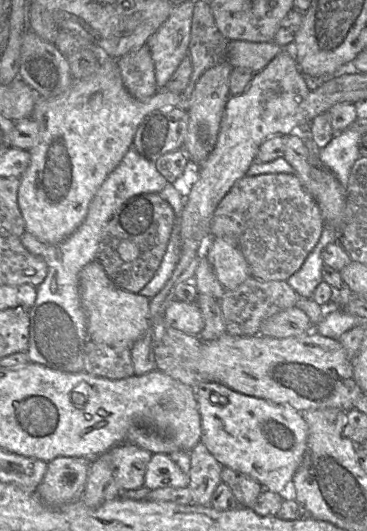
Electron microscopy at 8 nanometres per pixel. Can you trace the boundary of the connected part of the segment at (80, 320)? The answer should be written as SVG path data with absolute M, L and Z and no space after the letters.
M131 147L98 189L83 223L69 237L58 244L48 244L27 231L20 236L24 247L32 254L42 257L48 265L45 280L36 288L35 304L28 311L30 326L27 355L30 362L63 372L84 371L84 347L89 337L86 314L80 298L79 274L87 264L97 260L102 231L118 208L136 195L159 194L168 183L154 162Z

